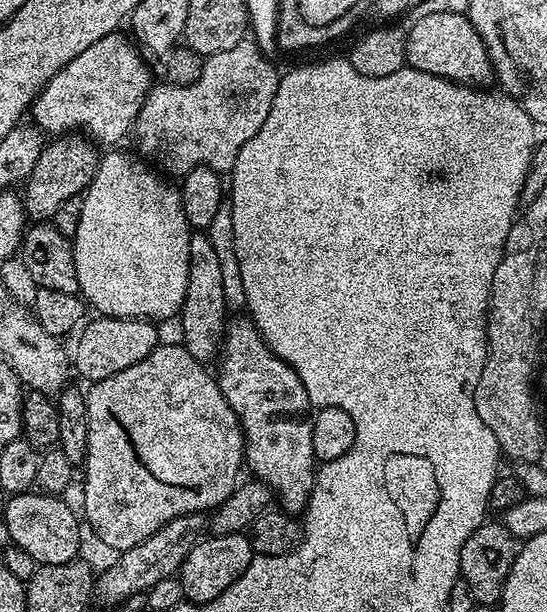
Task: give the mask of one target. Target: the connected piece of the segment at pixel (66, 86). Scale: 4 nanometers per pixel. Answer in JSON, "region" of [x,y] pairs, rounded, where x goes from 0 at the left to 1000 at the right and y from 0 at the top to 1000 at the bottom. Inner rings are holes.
{"region":[[[210,54],[183,60],[183,67],[176,67],[176,74],[161,74],[161,80],[154,80],[154,87],[146,87],[139,93],[132,93],[132,100],[124,100],[124,106],[117,106],[117,113],[110,113],[110,119],[102,119],[102,126],[95,126],[95,132],[88,132],[88,139],[80,139],[80,145],[62,162],[59,176],[60,206],[71,214],[91,224],[104,224],[122,217],[155,217],[174,235],[201,234],[194,237],[216,237],[223,225],[236,222],[245,211],[245,193],[256,185],[256,178],[263,172],[263,165],[274,155],[278,147],[278,134],[274,136],[274,109],[265,103],[261,85],[256,82],[250,69],[236,56]]]}

